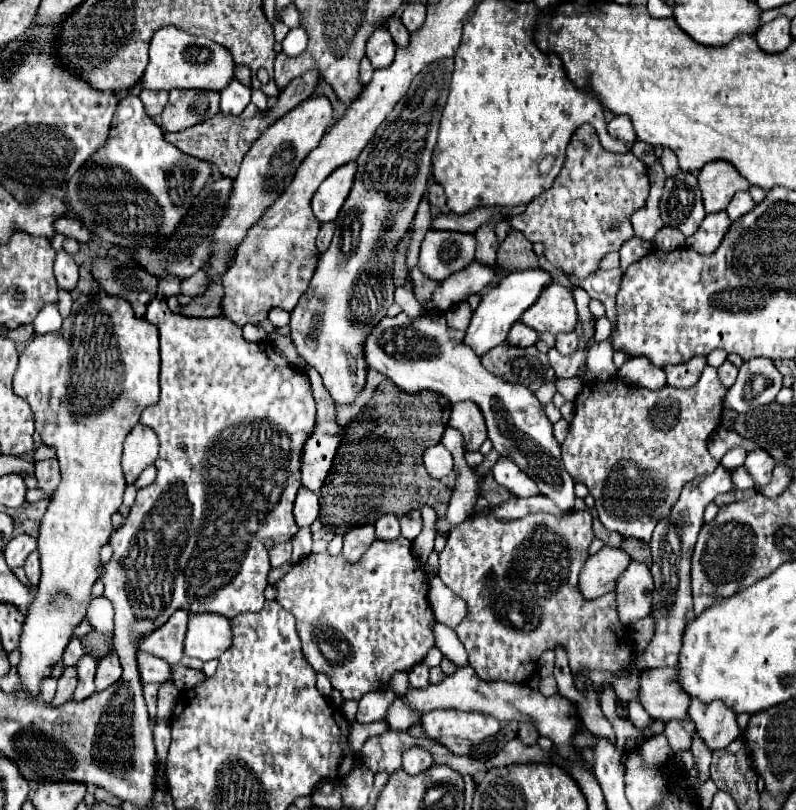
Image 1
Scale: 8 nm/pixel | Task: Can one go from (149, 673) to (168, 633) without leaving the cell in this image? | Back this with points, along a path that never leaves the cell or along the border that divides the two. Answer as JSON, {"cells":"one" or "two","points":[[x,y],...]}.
{"cells":"two","points":[[140,651],[145,651],[149,654],[154,654],[156,657],[163,658],[163,660],[165,660],[165,662],[168,662],[170,665]]}

